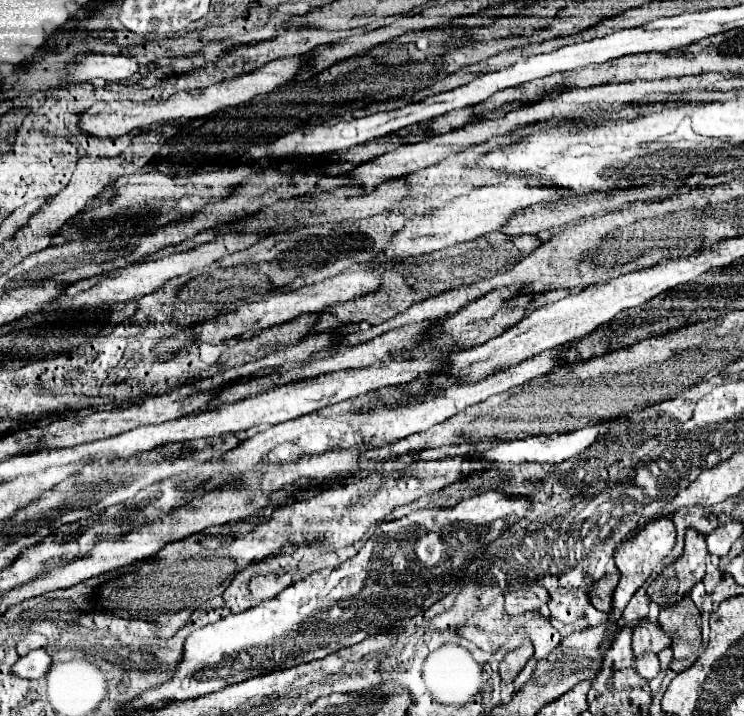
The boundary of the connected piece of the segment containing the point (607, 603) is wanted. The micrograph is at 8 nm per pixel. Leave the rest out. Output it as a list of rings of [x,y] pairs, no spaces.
[[[607,573],[593,585],[593,589],[589,591],[589,599],[595,609],[605,611],[605,613],[613,611],[613,591],[619,579],[621,579],[619,573]]]

